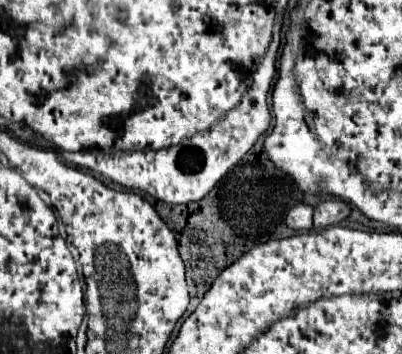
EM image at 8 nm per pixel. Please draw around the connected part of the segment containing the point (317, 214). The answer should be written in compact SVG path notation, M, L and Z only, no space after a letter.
M326 200L314 208L314 228L324 230L328 226L336 226L346 220L350 214L350 206L342 200Z

